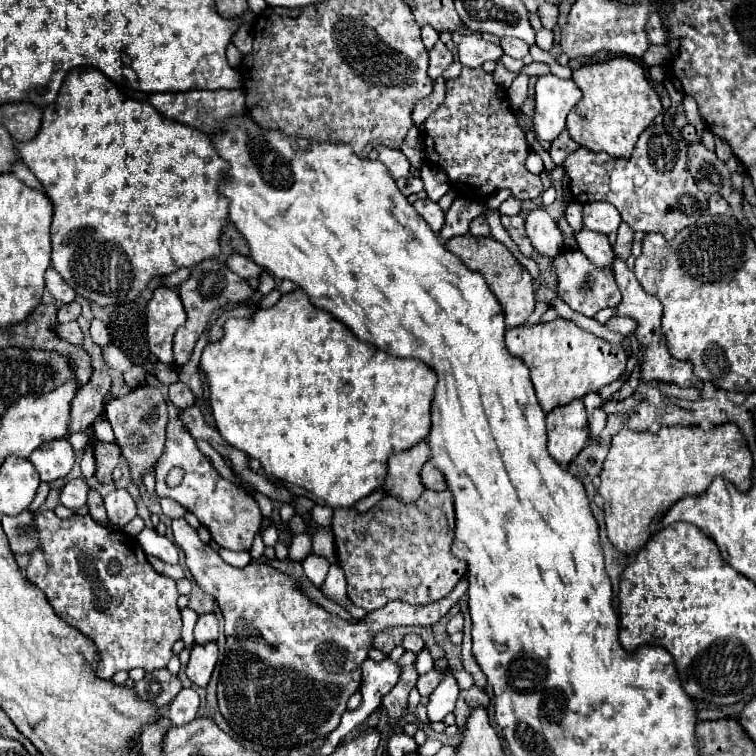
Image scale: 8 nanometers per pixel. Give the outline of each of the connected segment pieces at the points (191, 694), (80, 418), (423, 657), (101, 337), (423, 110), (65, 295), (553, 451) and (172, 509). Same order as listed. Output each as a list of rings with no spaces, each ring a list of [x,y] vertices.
[[[182,688],[166,708],[166,714],[174,726],[182,726],[194,720],[196,712],[198,712],[198,694],[192,688]]]
[[[94,370],[90,380],[78,390],[72,402],[70,432],[80,432],[104,414],[104,398],[110,392],[112,378],[104,370]]]
[[[424,648],[424,650],[422,650],[420,654],[418,654],[418,662],[416,662],[416,670],[418,670],[418,674],[424,674],[424,672],[432,670],[432,666],[434,666],[434,662],[432,662],[432,656],[430,656],[428,648]]]
[[[92,320],[90,336],[92,336],[92,340],[94,340],[98,346],[106,346],[106,344],[110,344],[108,328],[106,328],[106,326],[104,326],[104,322],[100,322],[100,320]]]
[[[440,76],[440,78],[434,80],[432,94],[414,106],[414,110],[412,110],[412,122],[416,126],[420,126],[424,122],[424,118],[428,118],[442,104],[444,94],[446,94],[446,86],[444,86],[444,78]]]
[[[54,268],[46,270],[46,288],[58,302],[72,302],[76,296],[76,292],[64,282],[64,278]]]
[[[582,400],[556,406],[550,414],[546,414],[546,424],[550,456],[568,466],[588,440],[588,420]]]
[[[161,498],[160,505],[163,513],[171,520],[184,517],[186,514],[186,509],[171,498]]]

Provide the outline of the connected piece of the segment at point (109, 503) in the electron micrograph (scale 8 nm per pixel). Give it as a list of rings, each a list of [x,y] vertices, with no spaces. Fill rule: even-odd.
[[[116,489],[104,497],[109,522],[122,528],[136,516],[136,504],[126,489]]]

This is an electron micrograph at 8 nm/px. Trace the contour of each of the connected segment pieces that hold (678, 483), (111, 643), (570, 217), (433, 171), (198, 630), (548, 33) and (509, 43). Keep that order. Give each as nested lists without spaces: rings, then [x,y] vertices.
[[[718,424],[712,430],[702,430],[700,426],[662,426],[658,432],[634,432],[634,430],[620,430],[612,444],[610,452],[604,462],[604,470],[600,474],[602,484],[598,494],[604,498],[604,512],[606,512],[606,528],[608,538],[624,554],[638,552],[660,528],[664,514],[684,496],[702,494],[716,476],[724,476],[730,480],[738,490],[752,488],[752,454],[748,450],[746,438],[738,430],[736,424]]]
[[[40,512],[36,514],[34,526],[38,528],[40,548],[30,554],[26,578],[46,594],[54,612],[62,620],[96,642],[100,652],[100,662],[96,664],[98,676],[110,680],[120,670],[144,668],[150,672],[156,668],[166,668],[172,656],[172,646],[176,640],[180,640],[182,628],[180,610],[176,606],[180,596],[176,582],[158,574],[150,566],[144,550],[138,546],[138,542],[134,542],[132,536],[102,526],[94,522],[92,516],[74,514],[70,518],[58,518],[54,512]]]
[[[572,201],[565,210],[565,217],[574,232],[582,228],[583,204]]]
[[[424,166],[420,170],[420,178],[424,182],[424,190],[428,192],[428,198],[438,202],[444,196],[444,174],[438,168],[432,166]]]
[[[200,614],[198,624],[194,628],[194,640],[196,644],[214,642],[218,638],[218,620],[214,614]]]
[[[542,28],[536,32],[536,44],[542,48],[542,50],[550,50],[554,46],[554,32],[552,30],[546,30]]]
[[[502,38],[500,46],[504,48],[504,54],[512,56],[512,58],[524,58],[528,54],[528,44],[522,42],[520,38]]]

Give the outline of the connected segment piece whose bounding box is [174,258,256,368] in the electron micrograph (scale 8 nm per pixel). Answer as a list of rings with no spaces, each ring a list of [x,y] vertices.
[[[208,258],[200,264],[196,264],[188,276],[186,282],[182,282],[178,286],[178,294],[180,294],[180,300],[186,308],[186,314],[188,314],[188,320],[186,320],[186,326],[180,326],[178,332],[174,334],[174,364],[180,368],[184,366],[188,360],[190,360],[190,354],[192,354],[192,348],[196,344],[196,340],[200,338],[200,334],[204,332],[208,320],[210,320],[210,314],[230,302],[234,304],[246,304],[248,298],[252,298],[256,290],[244,280],[240,278],[238,274],[234,274],[222,260],[218,258]]]

